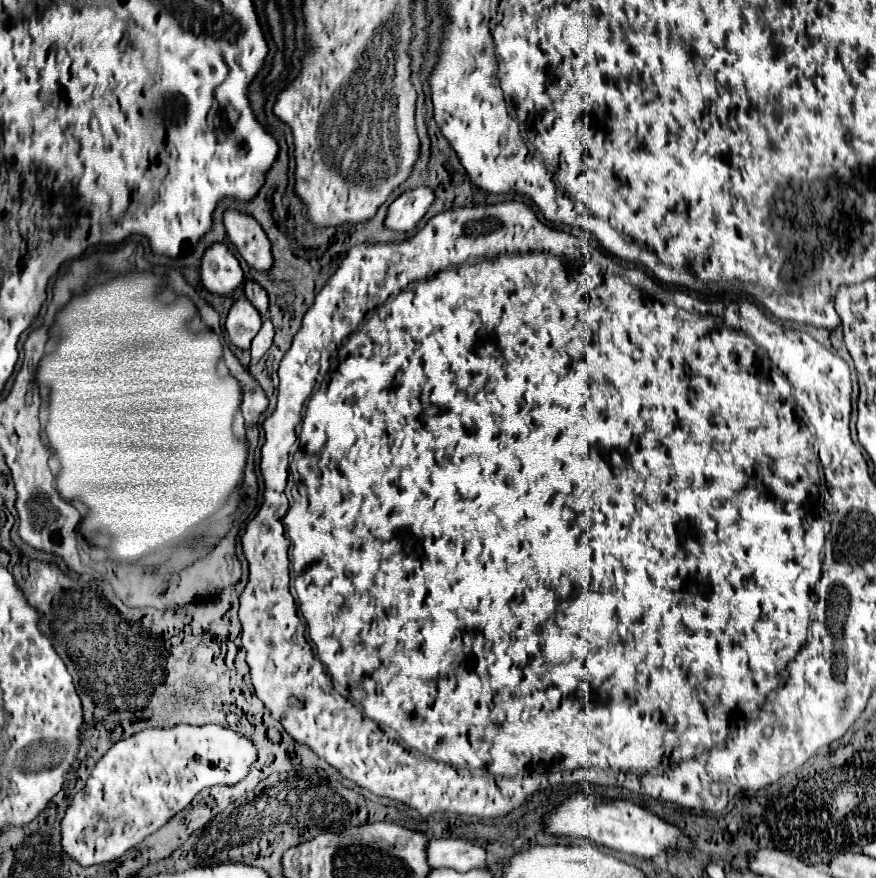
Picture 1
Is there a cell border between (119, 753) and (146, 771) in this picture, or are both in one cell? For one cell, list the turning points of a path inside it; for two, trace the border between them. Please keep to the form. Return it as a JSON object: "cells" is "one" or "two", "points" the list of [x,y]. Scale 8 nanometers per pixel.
{"cells":"one","points":[[132,761]]}

